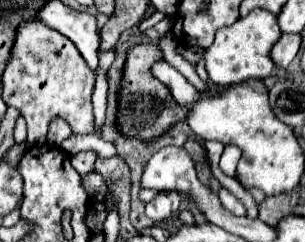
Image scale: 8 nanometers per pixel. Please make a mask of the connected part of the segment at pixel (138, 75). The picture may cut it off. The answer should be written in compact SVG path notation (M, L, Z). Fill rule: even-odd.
M140 43L126 51L126 63L122 69L122 87L118 91L118 113L116 113L116 127L122 137L126 139L152 139L162 135L162 131L170 129L178 119L186 115L182 107L170 97L168 89L152 77L150 65L162 57L158 45L154 43Z

